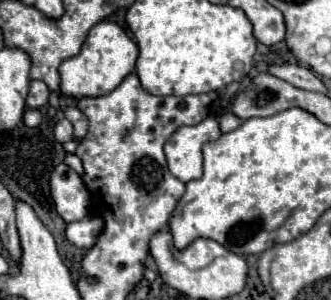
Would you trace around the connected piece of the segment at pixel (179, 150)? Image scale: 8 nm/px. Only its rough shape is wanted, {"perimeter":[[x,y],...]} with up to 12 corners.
{"perimeter":[[219,123],[177,129],[165,143],[169,171],[183,183],[203,175],[201,147]]}

